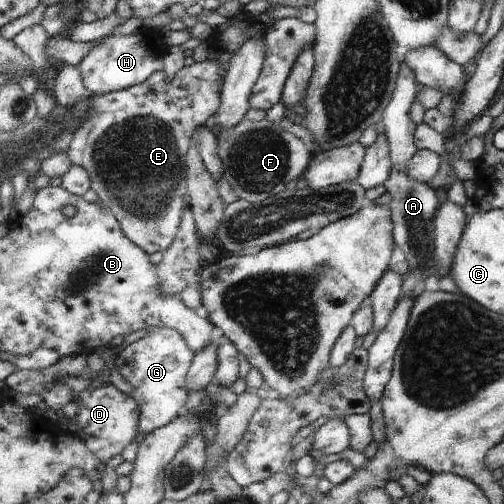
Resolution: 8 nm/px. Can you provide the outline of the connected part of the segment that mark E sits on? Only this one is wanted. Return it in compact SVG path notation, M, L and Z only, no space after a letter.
M207 58L207 60L200 63L193 63L190 67L183 67L173 77L169 76L164 70L157 72L142 85L129 87L122 91L113 91L107 94L92 94L89 97L89 110L87 110L87 116L81 124L81 128L75 133L70 149L68 150L69 158L75 166L83 166L91 178L91 190L97 194L99 203L101 203L107 210L111 210L117 220L121 223L125 236L138 244L143 250L148 251L149 254L162 253L166 251L176 240L176 234L180 230L181 218L185 213L185 208L188 206L188 166L187 166L187 154L191 150L192 134L194 131L203 127L206 120L211 117L216 117L221 110L221 87L223 86L226 71L215 62L213 59Z

